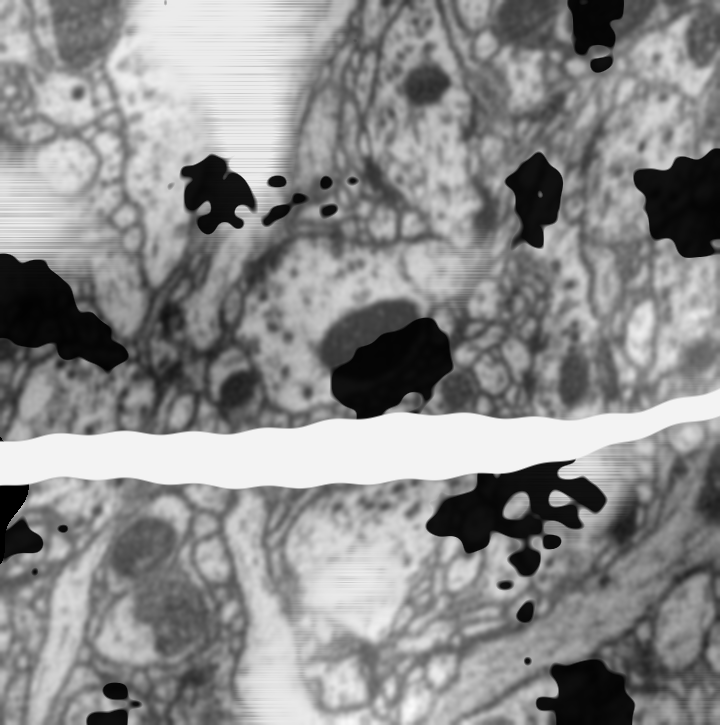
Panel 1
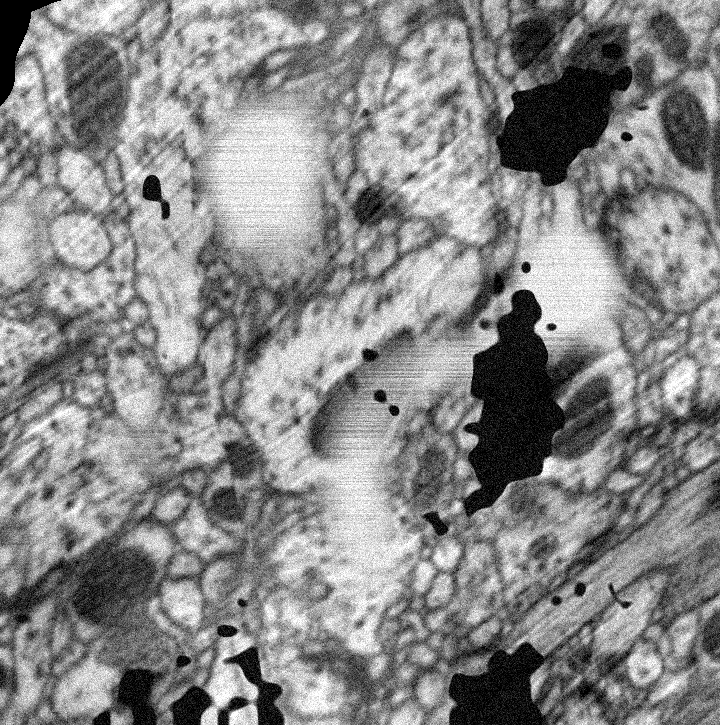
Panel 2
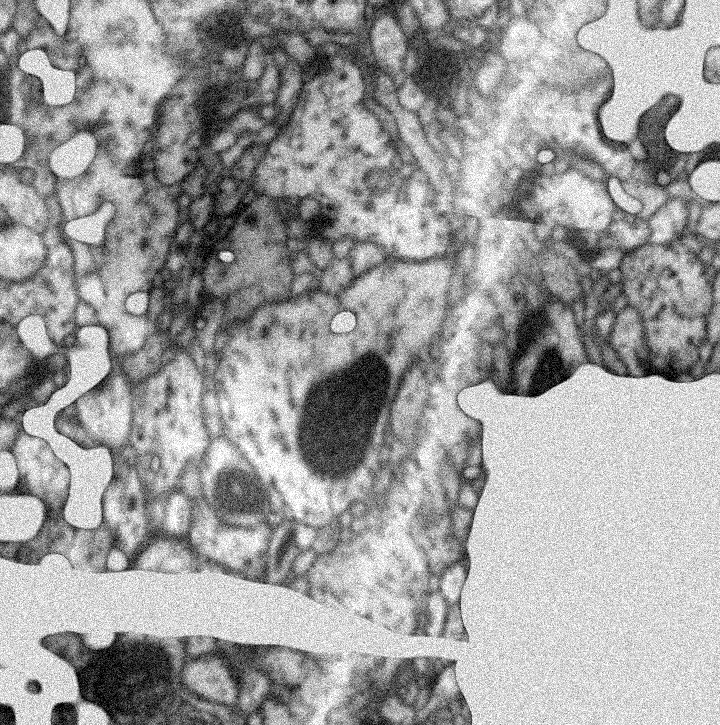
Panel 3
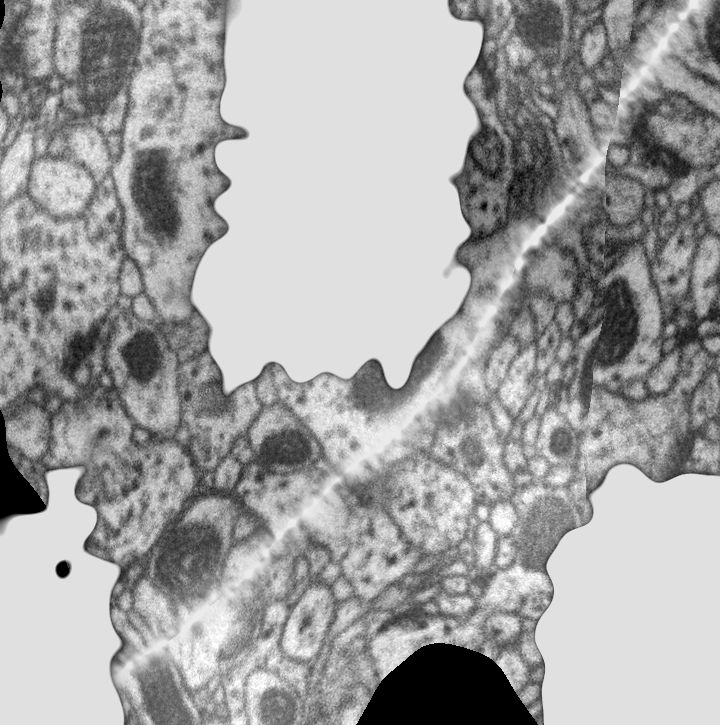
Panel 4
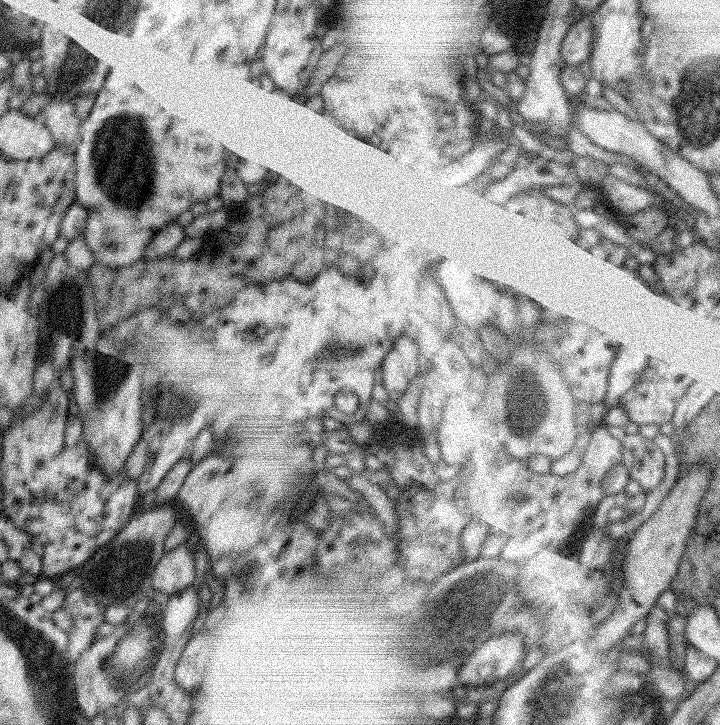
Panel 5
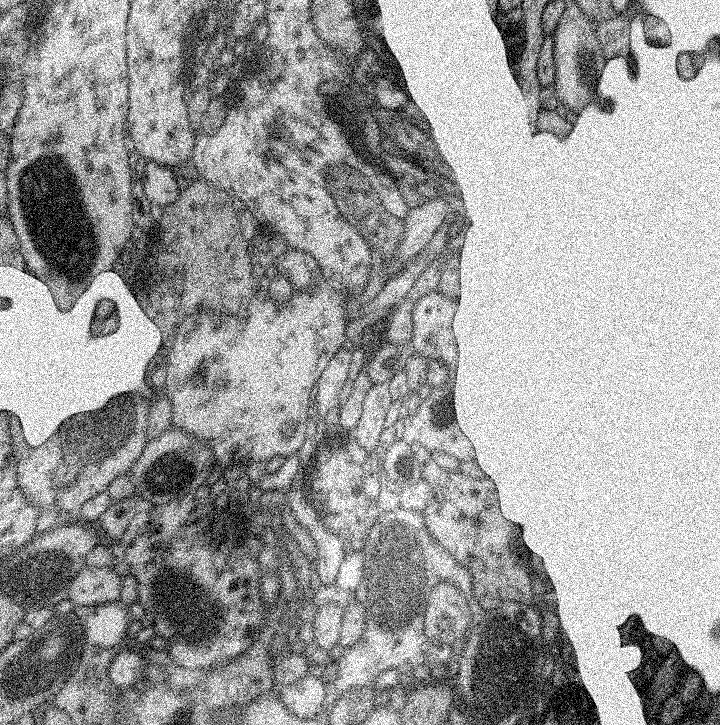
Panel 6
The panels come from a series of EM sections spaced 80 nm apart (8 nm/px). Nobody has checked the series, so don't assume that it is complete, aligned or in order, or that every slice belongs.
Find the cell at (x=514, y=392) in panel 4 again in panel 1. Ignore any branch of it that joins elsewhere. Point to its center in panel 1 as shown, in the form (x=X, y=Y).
(x=491, y=372)

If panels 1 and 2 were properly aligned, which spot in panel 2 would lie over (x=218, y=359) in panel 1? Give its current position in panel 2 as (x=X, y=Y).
(x=216, y=469)

